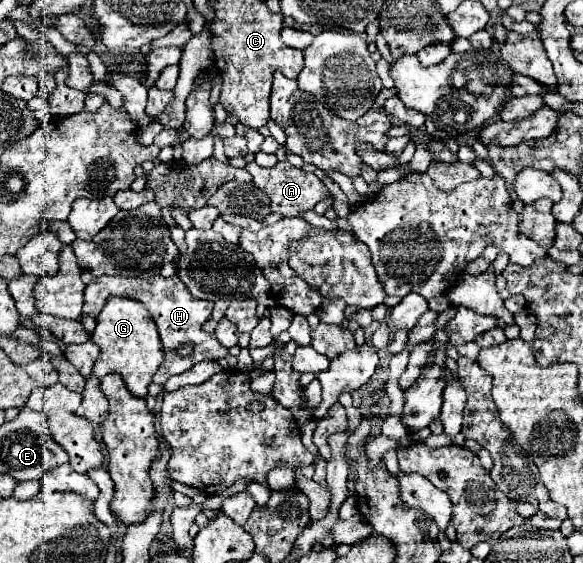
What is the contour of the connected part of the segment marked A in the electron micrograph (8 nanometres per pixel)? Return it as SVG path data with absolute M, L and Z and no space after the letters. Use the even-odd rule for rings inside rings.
M287 161L277 163L271 169L259 167L257 163L249 163L247 171L253 175L253 185L257 185L261 191L269 195L271 211L281 213L283 217L297 217L299 213L313 209L323 197L329 195L327 187L321 183L321 179L315 173L303 173L299 167L293 167Z

